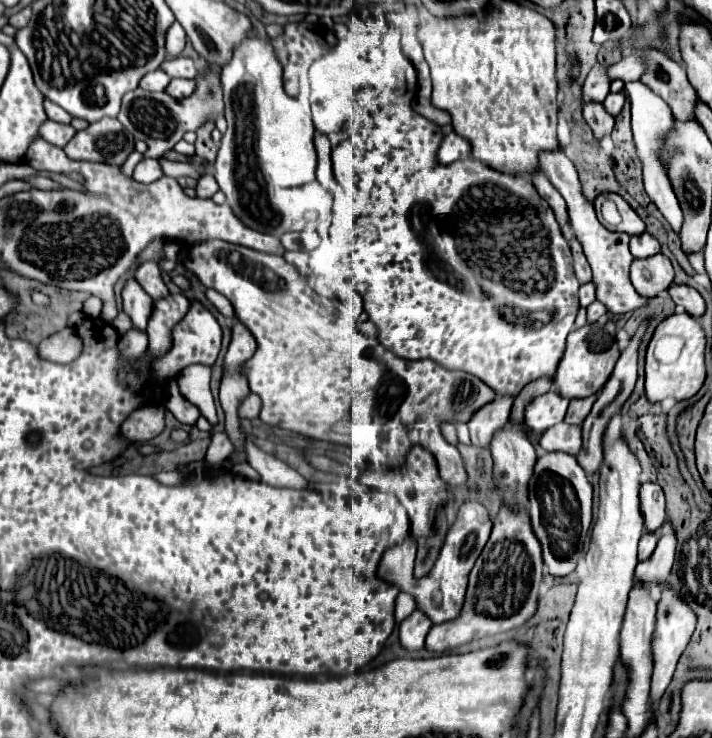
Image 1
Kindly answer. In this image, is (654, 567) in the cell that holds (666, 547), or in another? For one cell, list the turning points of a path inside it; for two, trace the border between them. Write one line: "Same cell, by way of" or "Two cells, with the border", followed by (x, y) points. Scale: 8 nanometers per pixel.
Same cell, by way of (657, 557)

